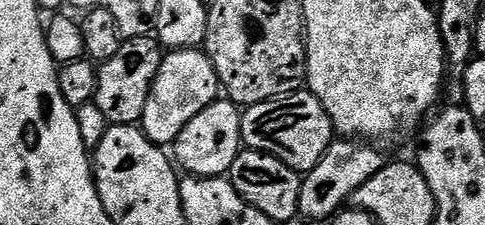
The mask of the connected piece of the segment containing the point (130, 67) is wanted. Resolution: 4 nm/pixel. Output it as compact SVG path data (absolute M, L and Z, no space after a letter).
M140 37L124 41L116 55L98 64L97 93L93 104L104 114L108 124L135 125L142 120L145 101L149 101L151 86L157 77L157 69L161 69L164 54L164 48L154 38Z

